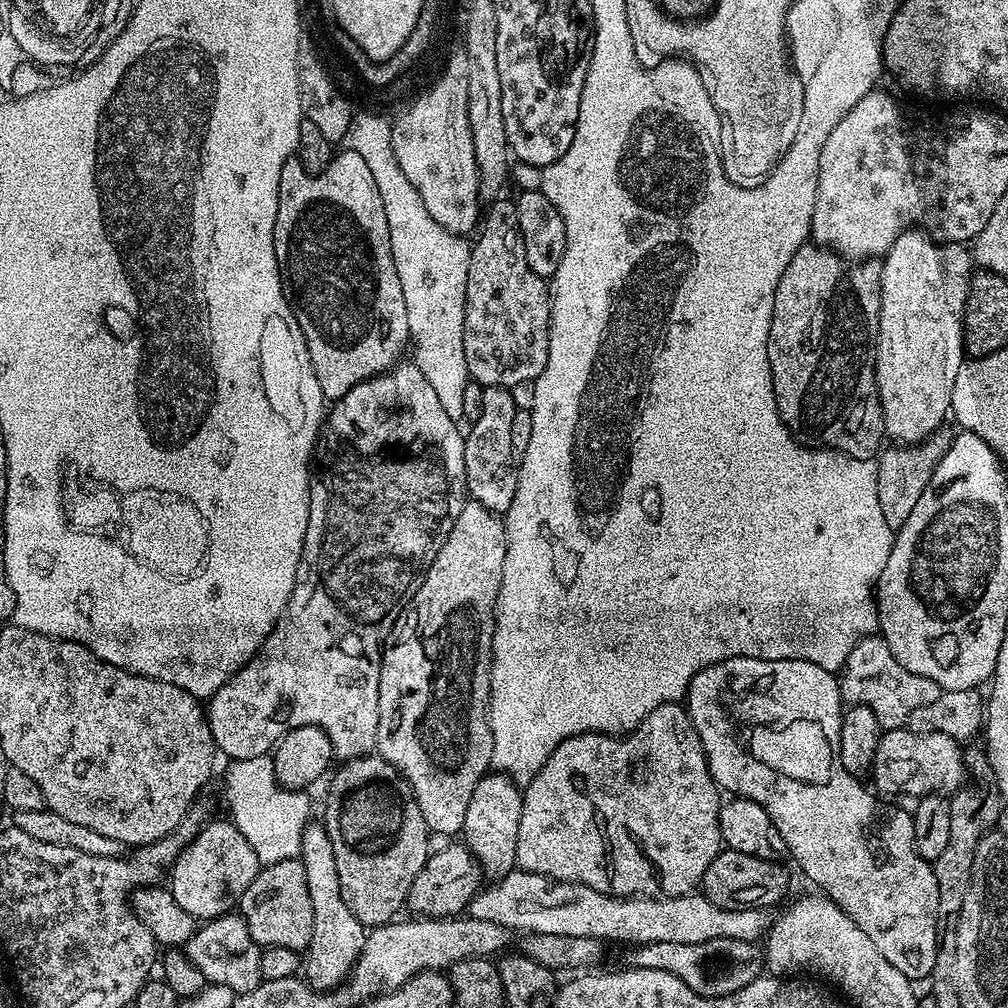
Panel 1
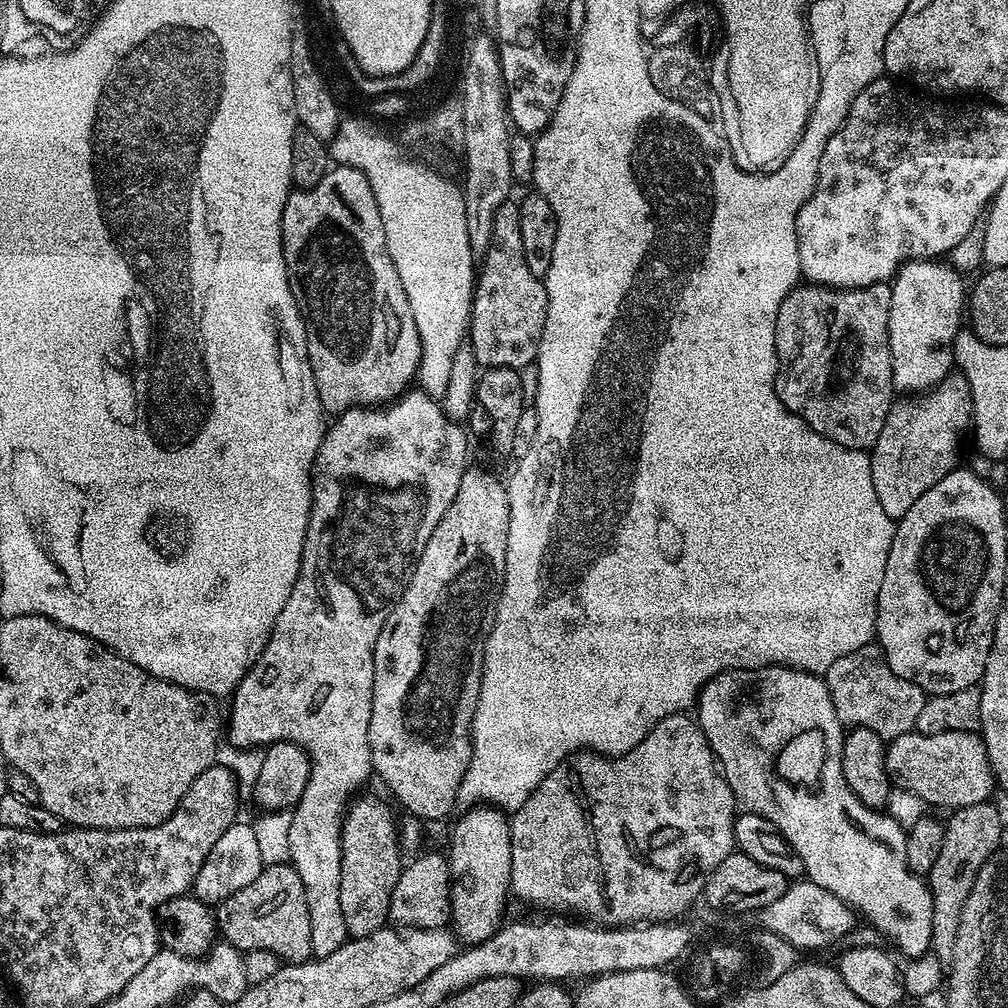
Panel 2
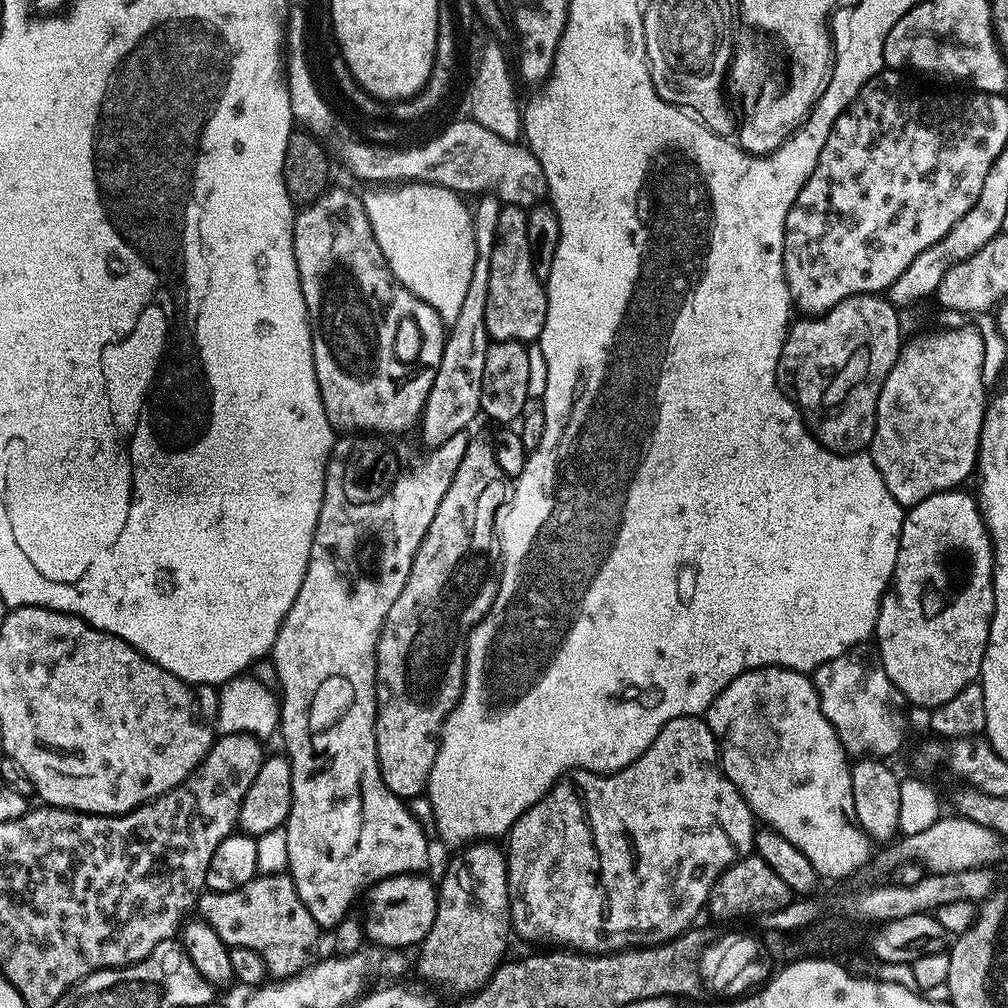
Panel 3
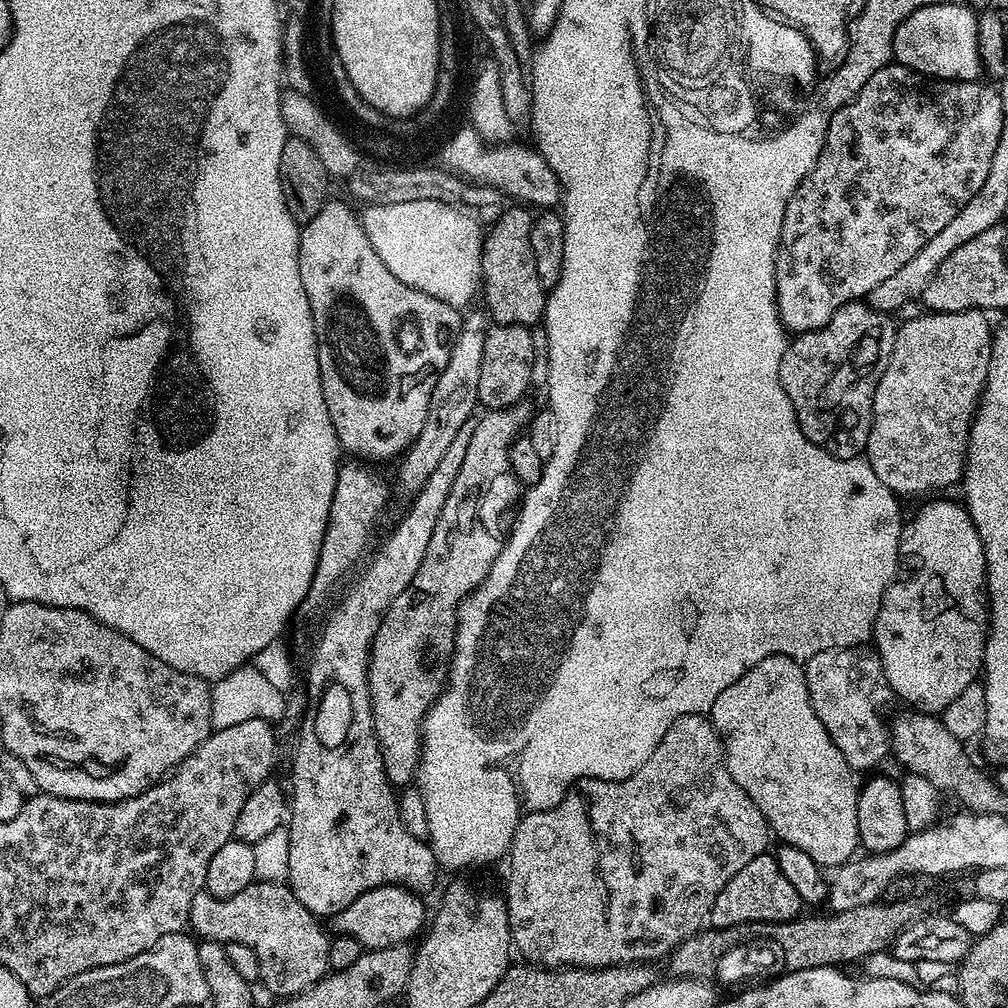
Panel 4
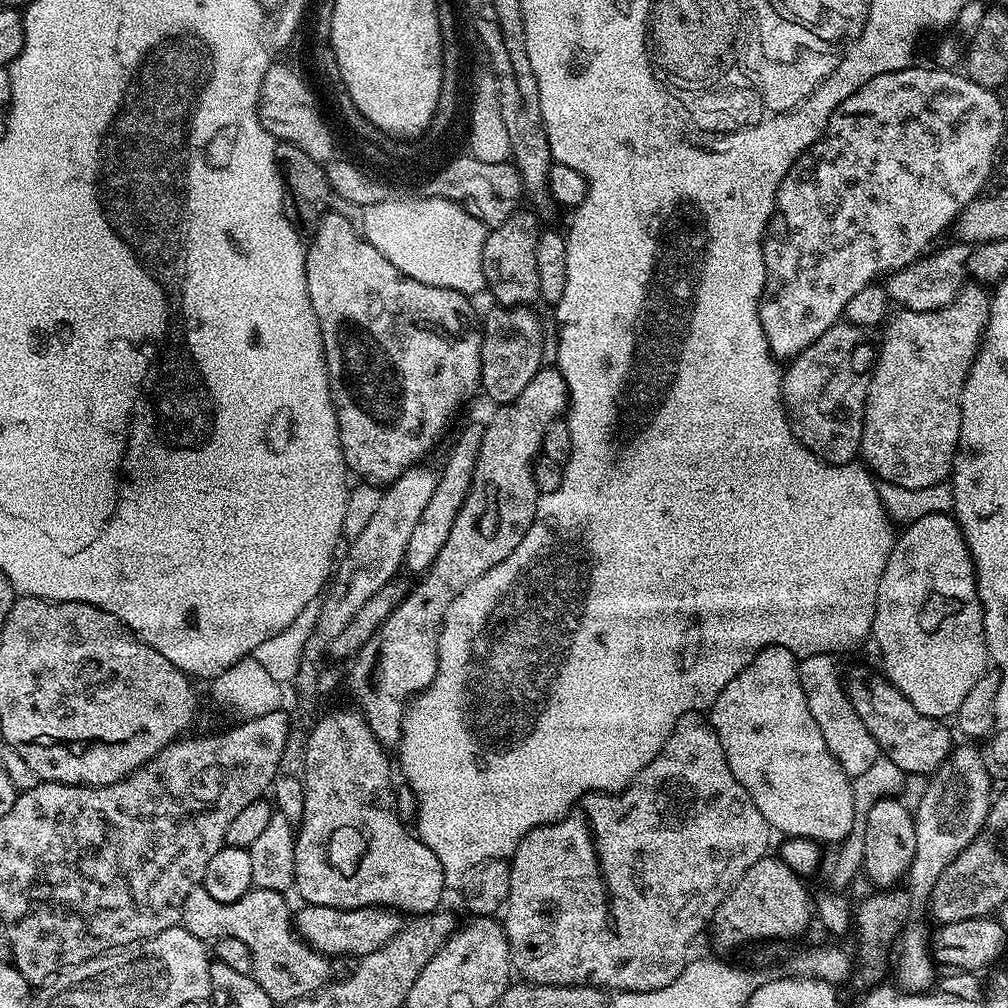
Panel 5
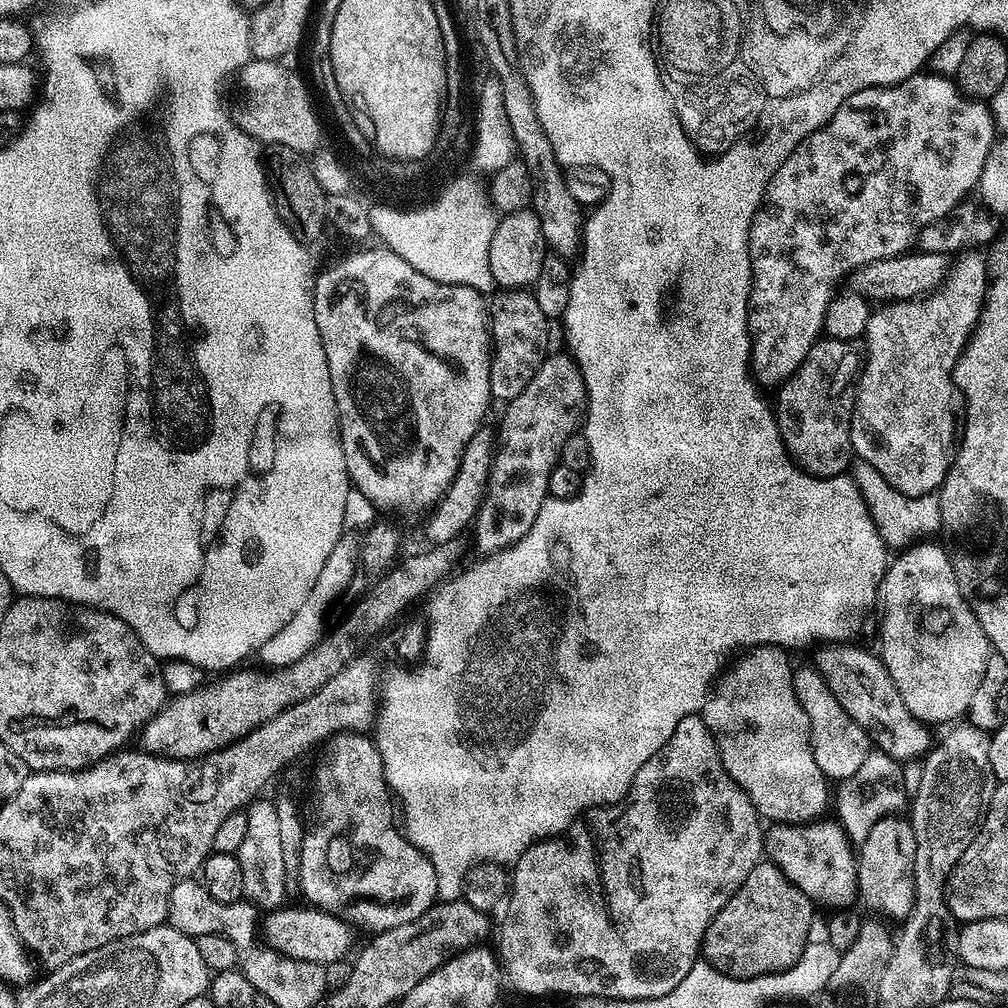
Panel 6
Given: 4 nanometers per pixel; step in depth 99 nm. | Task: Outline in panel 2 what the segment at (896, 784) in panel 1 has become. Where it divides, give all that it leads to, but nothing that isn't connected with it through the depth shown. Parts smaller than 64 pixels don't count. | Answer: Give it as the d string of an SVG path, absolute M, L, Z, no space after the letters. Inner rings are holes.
M913 730L889 741L885 756L887 774L893 787L910 790L929 807L968 808L987 803L996 790L988 751L977 731L943 731L942 734L924 735Z

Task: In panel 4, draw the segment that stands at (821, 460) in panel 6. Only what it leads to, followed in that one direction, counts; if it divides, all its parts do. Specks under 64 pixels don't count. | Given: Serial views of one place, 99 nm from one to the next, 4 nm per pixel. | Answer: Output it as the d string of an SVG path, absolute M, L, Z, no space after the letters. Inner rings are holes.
M867 302L843 304L821 328L793 335L787 341L782 362L780 363L780 381L782 390L794 406L794 414L802 434L814 446L826 450L839 460L849 460L860 456L867 449L872 425L872 407L874 390L886 374L890 354L896 341L897 321L887 312L874 310Z

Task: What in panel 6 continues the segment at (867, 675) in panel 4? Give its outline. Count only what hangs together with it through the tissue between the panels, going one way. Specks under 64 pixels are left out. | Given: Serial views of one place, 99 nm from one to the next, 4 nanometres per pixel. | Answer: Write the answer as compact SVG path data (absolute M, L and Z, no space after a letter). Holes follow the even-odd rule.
M815 666L807 667L797 667L793 671L794 694L802 710L806 710L806 718L810 718L813 724L810 739L814 762L818 762L818 770L822 770L822 774L829 781L839 782L857 773L859 766L862 765L863 759L870 751L868 733L862 726L858 726L858 722L854 722L854 718L850 718L850 714L846 714L846 710L842 710L838 698L834 698L830 686L826 686L820 671Z

